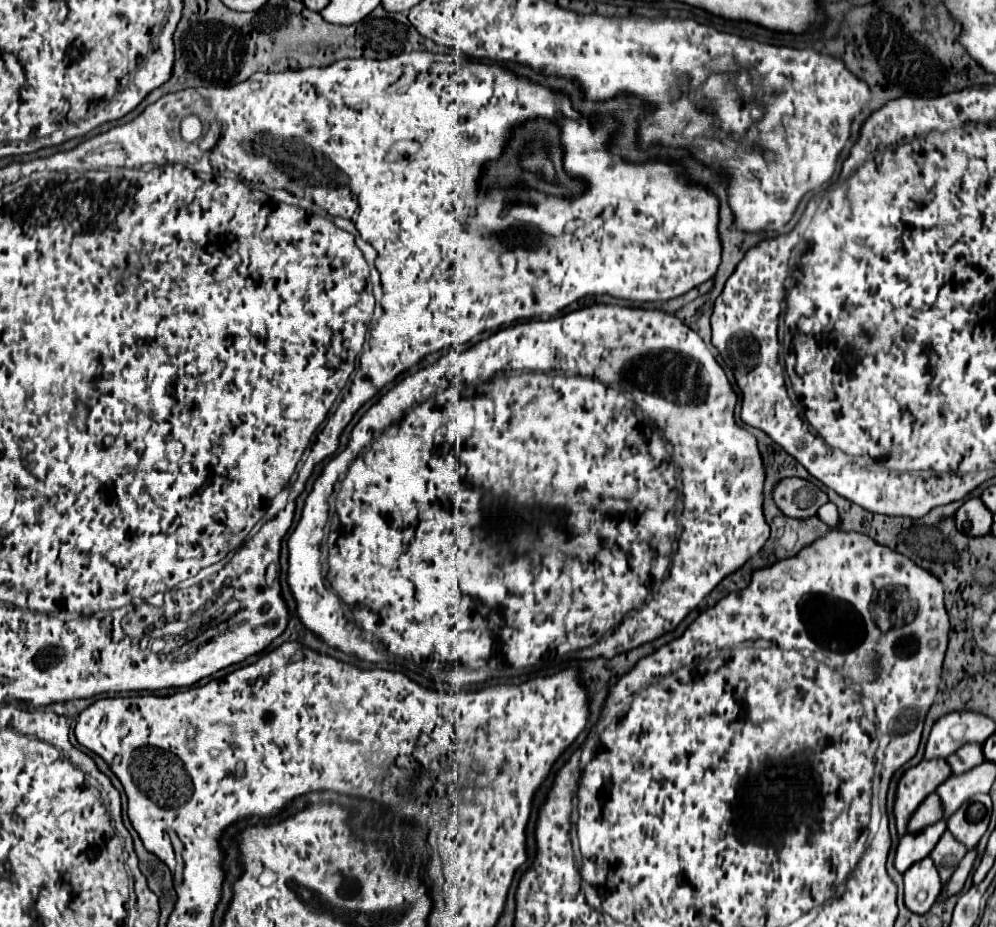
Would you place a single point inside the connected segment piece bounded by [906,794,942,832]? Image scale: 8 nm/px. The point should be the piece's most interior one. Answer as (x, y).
(929, 813)

